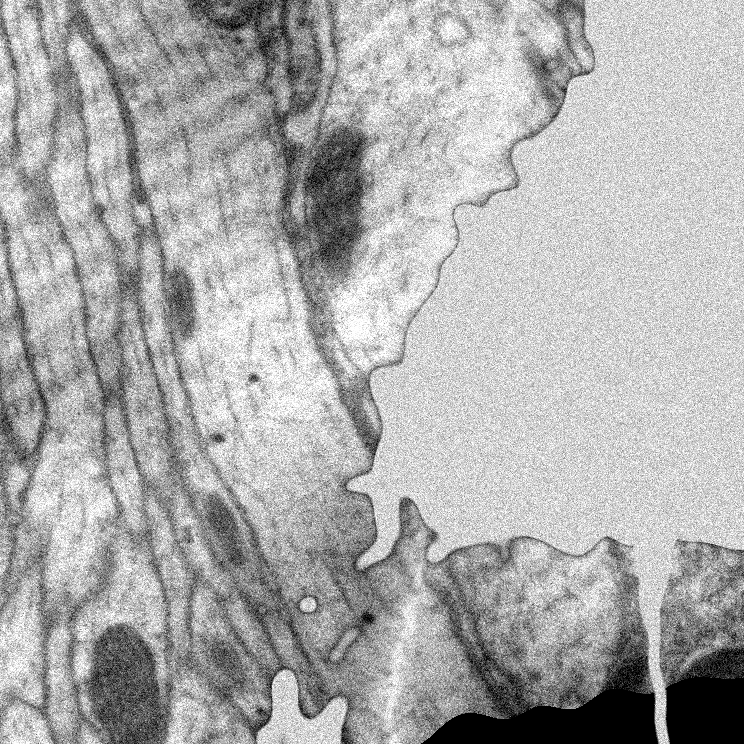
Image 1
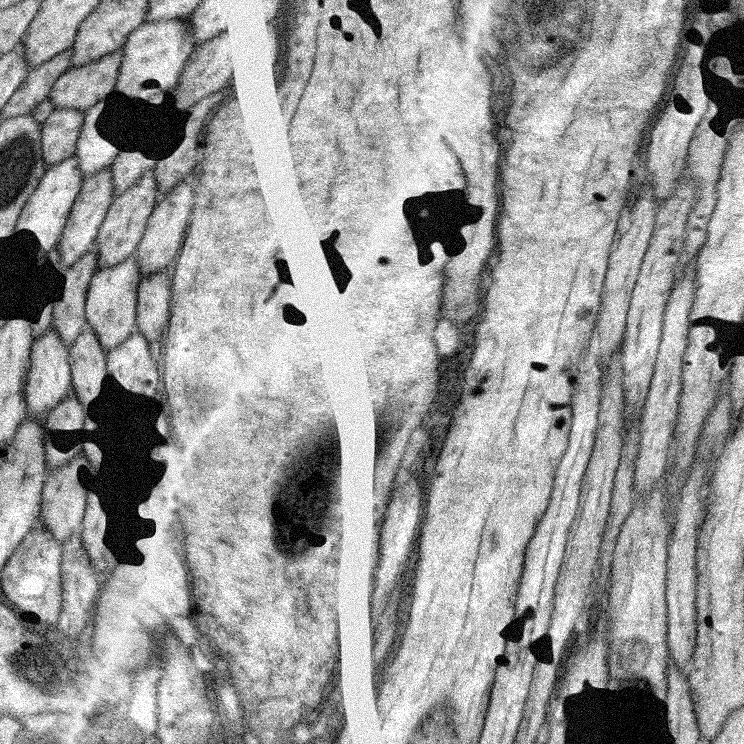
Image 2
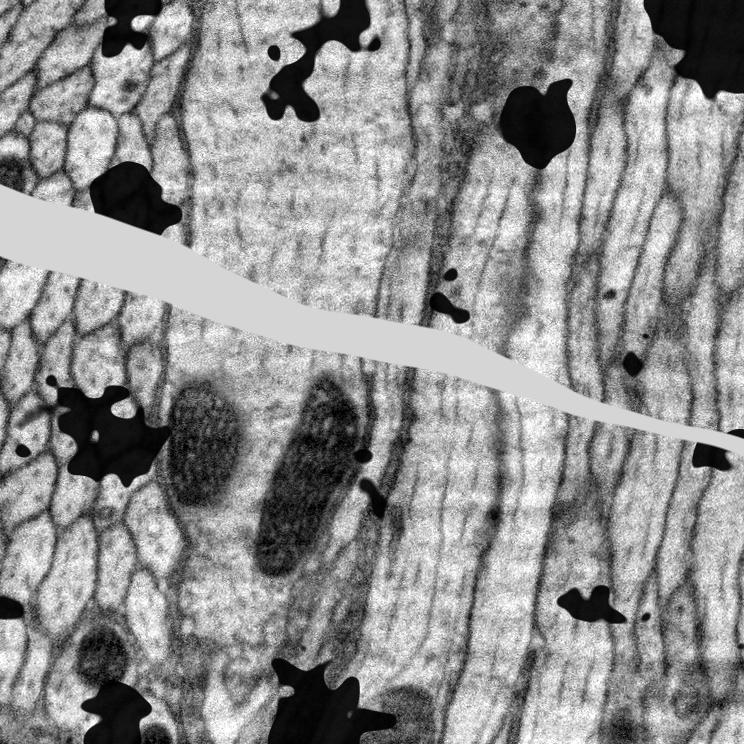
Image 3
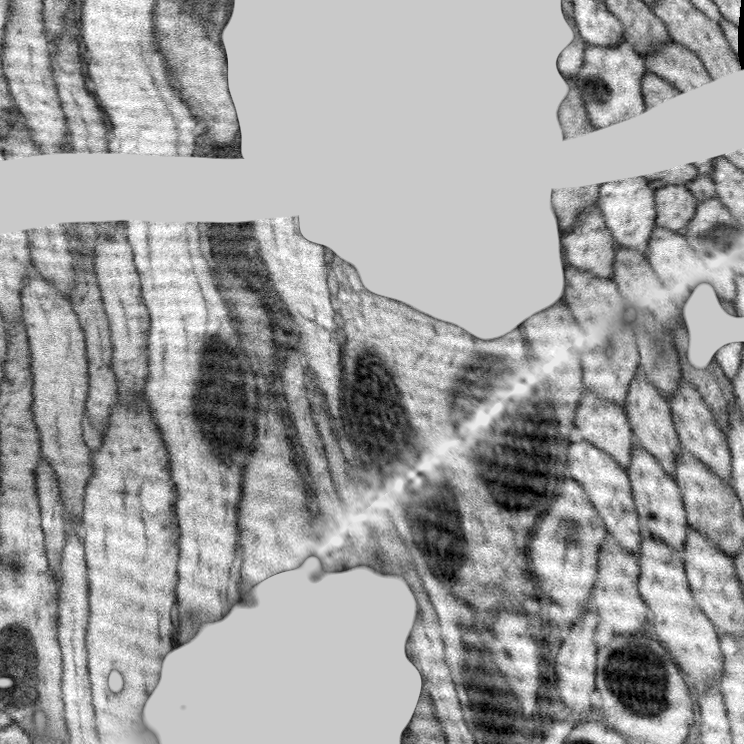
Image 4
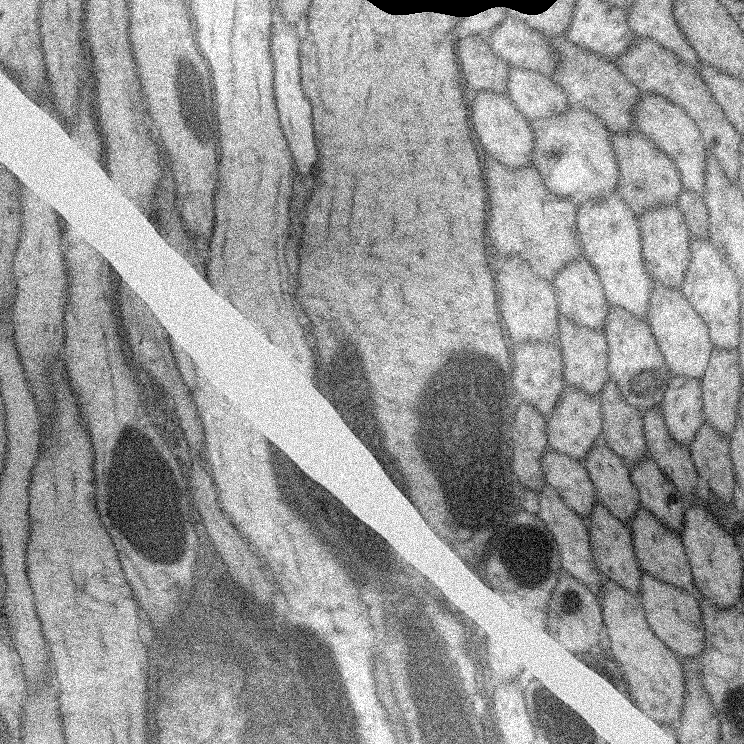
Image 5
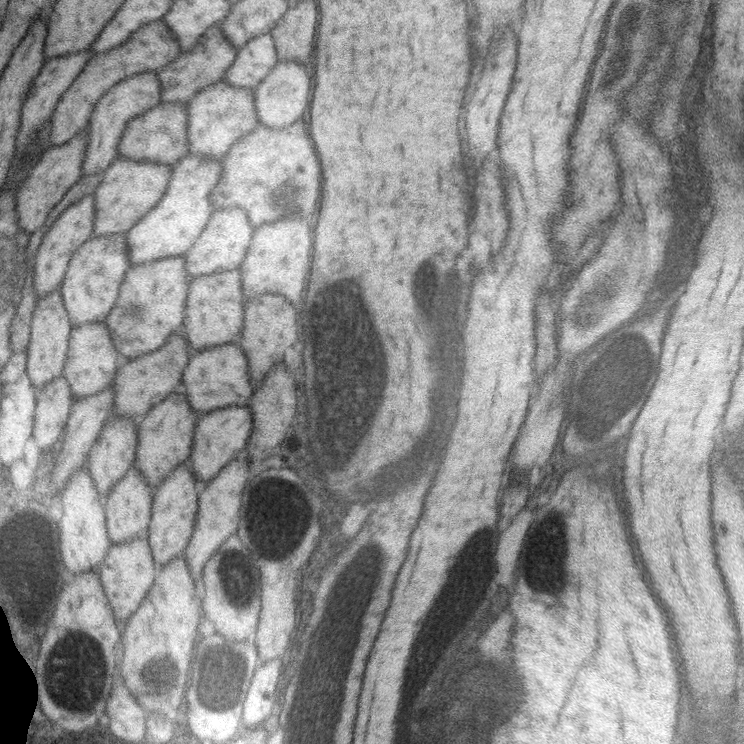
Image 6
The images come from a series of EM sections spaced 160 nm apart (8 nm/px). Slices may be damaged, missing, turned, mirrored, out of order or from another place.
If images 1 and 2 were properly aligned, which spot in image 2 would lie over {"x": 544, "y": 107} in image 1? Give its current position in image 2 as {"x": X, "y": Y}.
{"x": 211, "y": 179}

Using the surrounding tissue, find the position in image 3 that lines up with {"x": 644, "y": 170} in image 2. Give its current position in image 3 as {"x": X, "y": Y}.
{"x": 594, "y": 147}

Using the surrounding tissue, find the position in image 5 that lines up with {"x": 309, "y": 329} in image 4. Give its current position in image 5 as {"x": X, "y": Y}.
{"x": 225, "y": 417}

